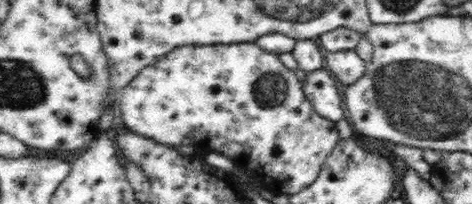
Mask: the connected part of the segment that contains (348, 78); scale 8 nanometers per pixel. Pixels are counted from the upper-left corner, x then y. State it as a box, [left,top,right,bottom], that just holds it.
[324,50,367,84]

